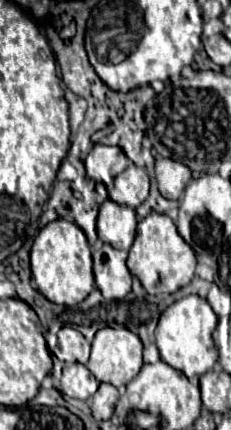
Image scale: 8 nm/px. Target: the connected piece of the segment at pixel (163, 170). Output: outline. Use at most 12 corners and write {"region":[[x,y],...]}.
{"region":[[171,158],[155,162],[159,192],[179,200],[191,170]]}

